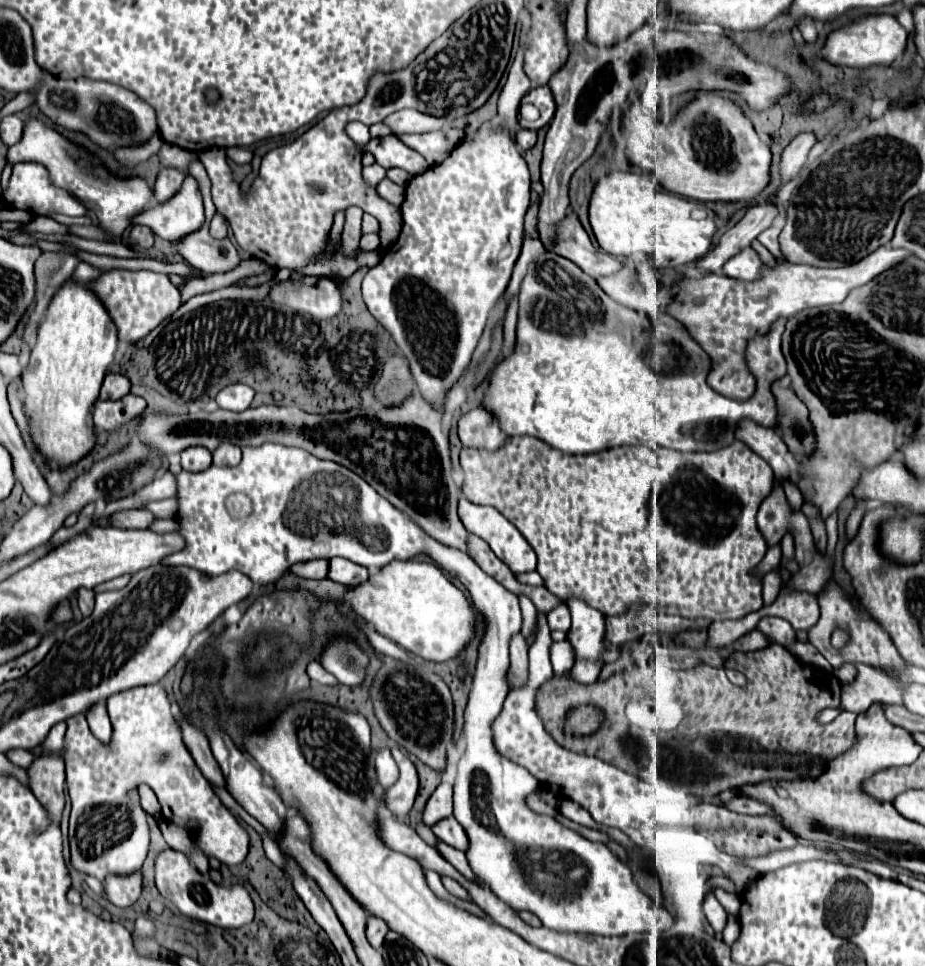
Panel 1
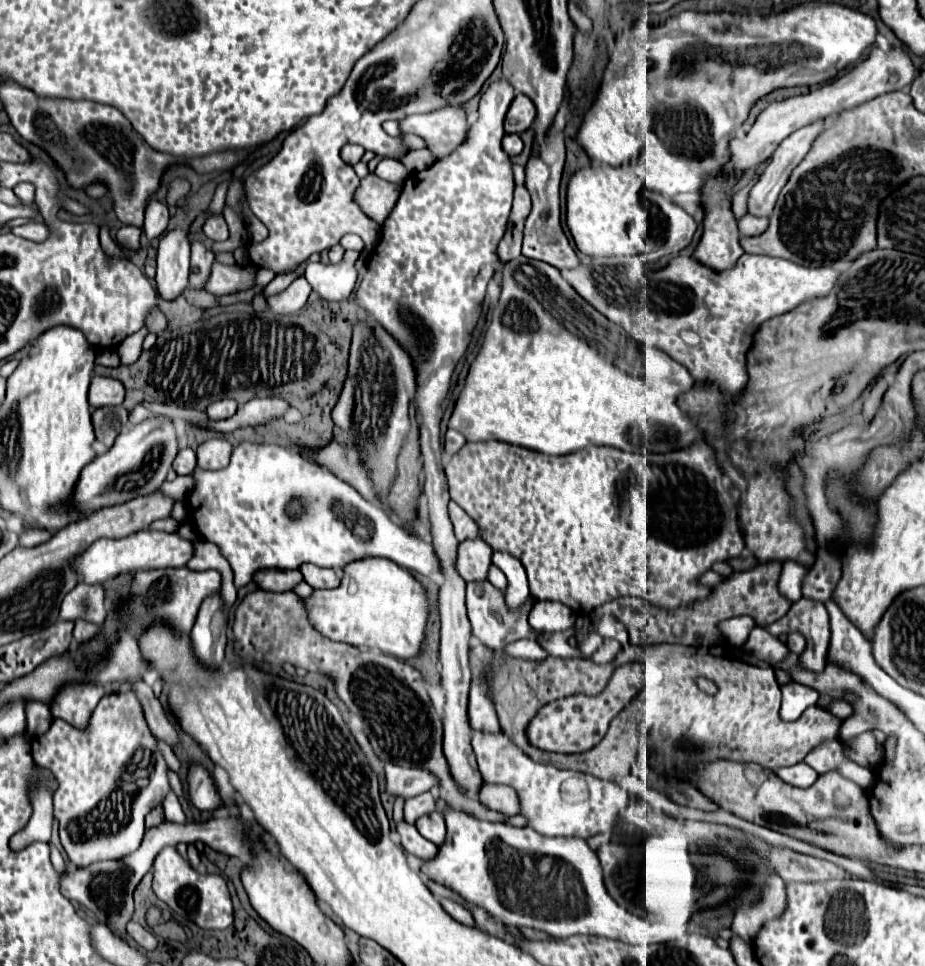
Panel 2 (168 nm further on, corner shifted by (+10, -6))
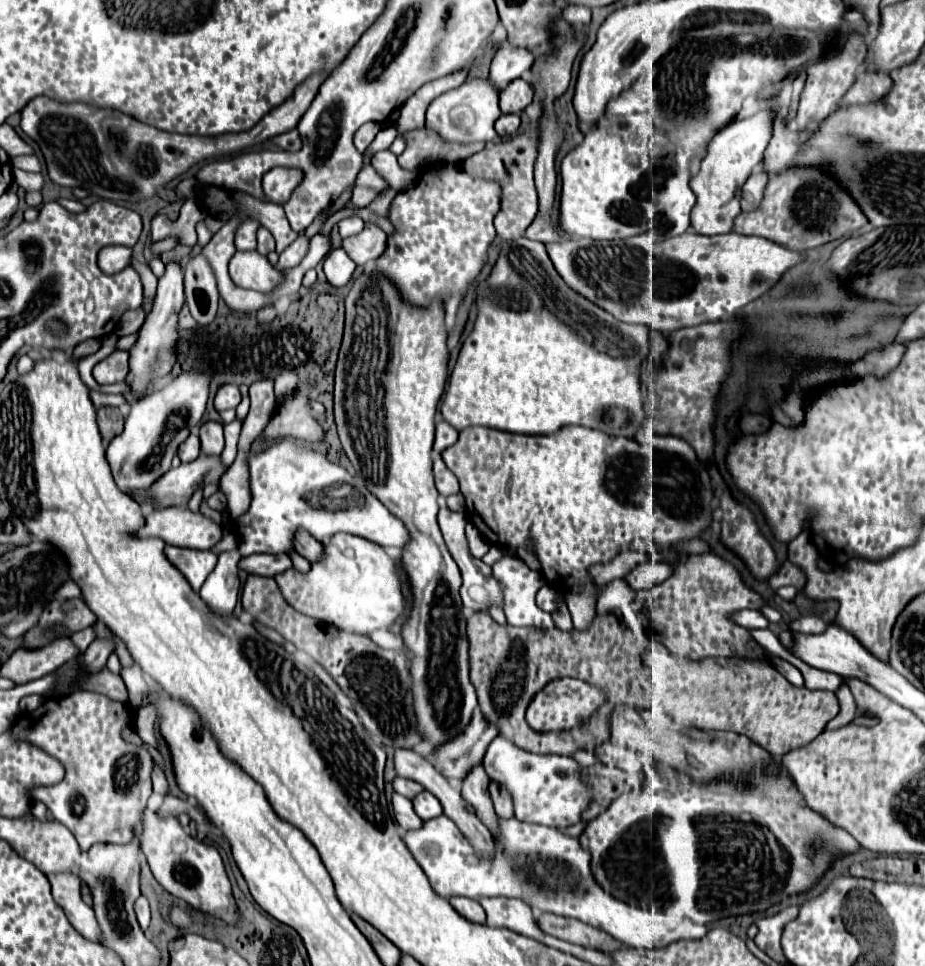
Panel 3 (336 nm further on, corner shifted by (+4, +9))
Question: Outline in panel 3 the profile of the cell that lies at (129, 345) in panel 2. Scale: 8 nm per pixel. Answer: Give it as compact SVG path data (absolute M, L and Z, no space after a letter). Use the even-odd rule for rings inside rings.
M113 351L109 357L99 361L93 367L93 377L99 385L109 385L109 383L119 383L125 381L127 377L127 351Z

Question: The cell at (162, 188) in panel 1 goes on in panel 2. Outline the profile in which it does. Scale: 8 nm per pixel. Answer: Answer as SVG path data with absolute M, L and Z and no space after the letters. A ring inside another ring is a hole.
M149 200L147 208L145 208L145 234L149 240L159 238L169 224L169 208L165 202L159 200Z

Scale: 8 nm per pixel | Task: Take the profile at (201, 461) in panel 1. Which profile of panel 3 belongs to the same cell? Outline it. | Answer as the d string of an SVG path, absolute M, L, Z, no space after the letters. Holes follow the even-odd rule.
M191 433L191 435L187 437L187 441L183 441L183 445L179 445L179 451L177 451L177 455L179 455L179 459L181 459L183 463L189 463L189 461L197 459L199 451L201 451L199 437Z

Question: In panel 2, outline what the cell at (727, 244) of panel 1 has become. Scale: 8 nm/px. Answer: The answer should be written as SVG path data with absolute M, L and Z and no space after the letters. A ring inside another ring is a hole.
M823 120L813 122L813 124L805 126L805 128L799 128L797 132L793 132L791 136L787 136L787 138L779 144L779 148L775 150L775 154L771 156L771 162L767 164L767 168L765 168L763 174L759 176L757 184L749 190L749 196L747 196L747 214L757 216L757 218L769 218L769 216L771 216L773 206L775 206L775 202L777 202L777 196L779 196L781 188L787 184L787 180L789 180L793 168L795 168L795 166L803 160L803 156L809 152L811 144L813 144L813 138L819 134L821 126L823 126Z

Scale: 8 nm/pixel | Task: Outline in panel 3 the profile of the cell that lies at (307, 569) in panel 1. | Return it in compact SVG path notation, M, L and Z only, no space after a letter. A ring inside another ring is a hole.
M253 553L251 557L243 557L239 561L239 567L247 573L253 575L263 575L263 577L275 577L277 573L283 573L291 569L291 559L287 555L267 555L267 553Z

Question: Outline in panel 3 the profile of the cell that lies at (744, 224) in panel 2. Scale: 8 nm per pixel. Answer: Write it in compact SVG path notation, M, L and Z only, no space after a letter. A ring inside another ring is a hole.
M755 167L753 173L749 175L749 179L745 181L745 185L741 187L741 209L751 211L759 205L761 197L763 197L763 189L767 185L767 179L761 171L761 167Z

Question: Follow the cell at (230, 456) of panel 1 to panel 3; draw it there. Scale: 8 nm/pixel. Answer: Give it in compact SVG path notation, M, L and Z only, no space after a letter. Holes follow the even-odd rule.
M207 421L201 425L199 431L199 439L201 439L201 451L205 455L221 455L225 439L223 439L223 425L215 423L215 421Z

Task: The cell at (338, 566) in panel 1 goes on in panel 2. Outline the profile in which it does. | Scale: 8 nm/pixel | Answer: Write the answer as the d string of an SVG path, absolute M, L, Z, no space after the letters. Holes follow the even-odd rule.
M303 564L299 570L301 570L305 582L315 590L317 588L337 588L341 584L341 576L335 570L319 568L315 564Z

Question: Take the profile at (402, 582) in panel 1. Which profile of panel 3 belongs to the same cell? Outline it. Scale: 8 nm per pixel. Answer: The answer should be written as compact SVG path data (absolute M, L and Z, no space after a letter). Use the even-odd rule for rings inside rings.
M335 533L333 539L323 545L323 557L315 563L311 563L311 569L307 573L299 573L297 569L287 569L285 573L275 575L275 581L291 607L303 615L309 615L313 619L319 619L323 623L331 623L343 631L351 633L361 633L367 635L375 629L381 627L391 627L395 621L401 619L403 609L405 609L405 599L401 595L401 579L399 579L399 569L397 563L391 561L391 557L375 543L347 535L347 533Z

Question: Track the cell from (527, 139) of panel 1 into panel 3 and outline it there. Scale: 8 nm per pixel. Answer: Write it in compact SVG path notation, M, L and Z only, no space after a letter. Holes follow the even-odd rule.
M501 115L497 121L495 121L495 131L501 135L501 137L511 137L517 133L519 129L519 115Z

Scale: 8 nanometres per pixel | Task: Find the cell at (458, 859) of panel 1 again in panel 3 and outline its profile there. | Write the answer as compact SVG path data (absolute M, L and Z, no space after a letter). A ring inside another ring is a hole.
M393 793L391 797L391 805L393 805L393 815L395 815L395 821L405 829L419 829L423 825L423 821L417 817L417 813L413 811L413 805L407 797L399 795L399 793Z

